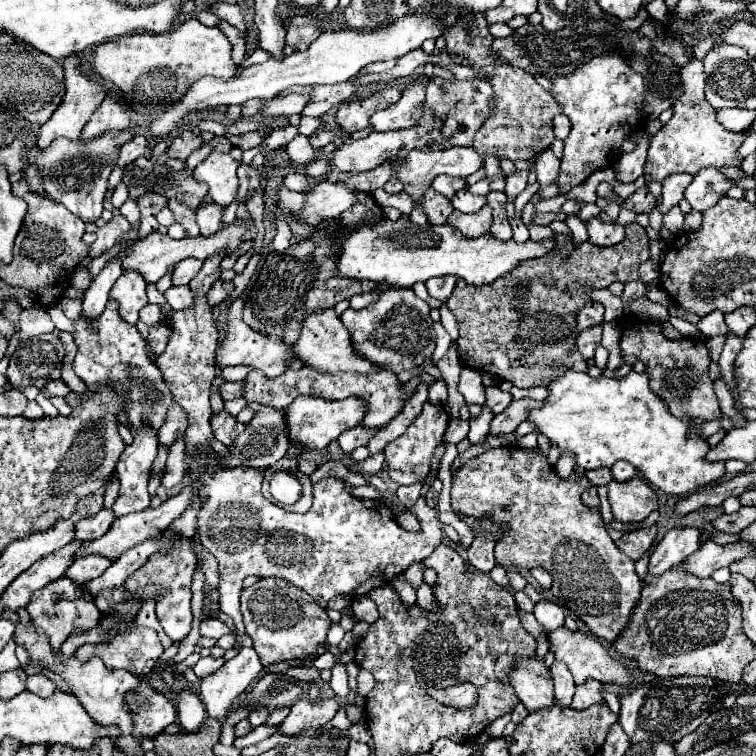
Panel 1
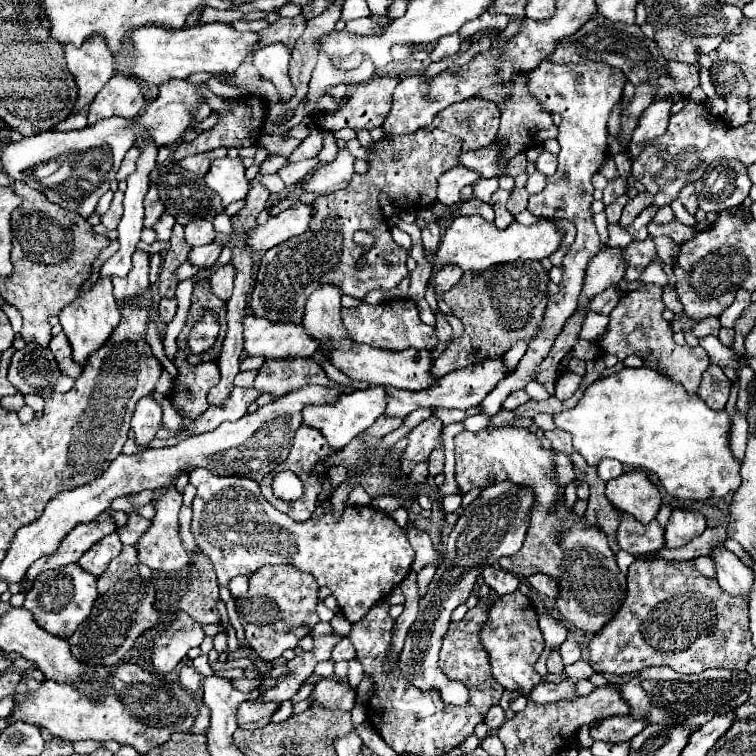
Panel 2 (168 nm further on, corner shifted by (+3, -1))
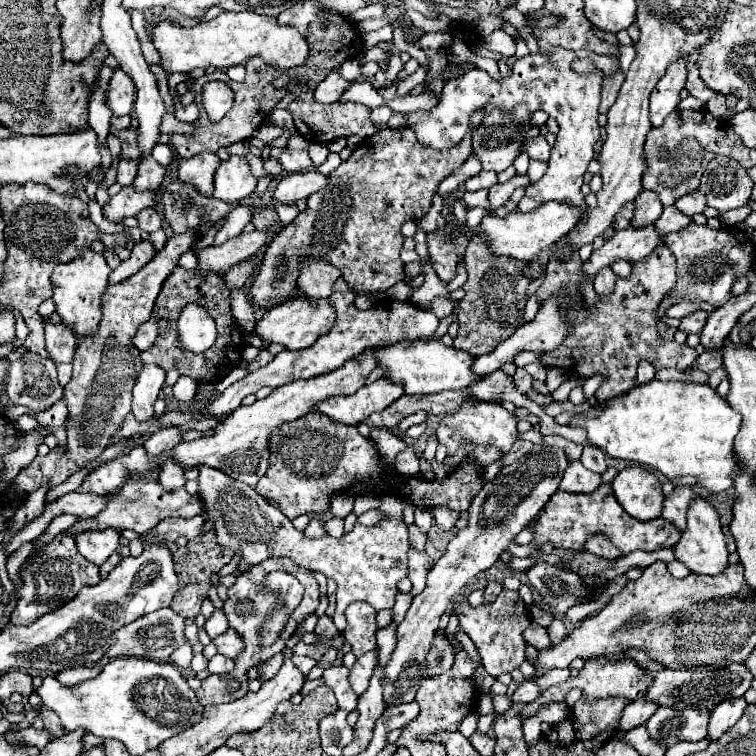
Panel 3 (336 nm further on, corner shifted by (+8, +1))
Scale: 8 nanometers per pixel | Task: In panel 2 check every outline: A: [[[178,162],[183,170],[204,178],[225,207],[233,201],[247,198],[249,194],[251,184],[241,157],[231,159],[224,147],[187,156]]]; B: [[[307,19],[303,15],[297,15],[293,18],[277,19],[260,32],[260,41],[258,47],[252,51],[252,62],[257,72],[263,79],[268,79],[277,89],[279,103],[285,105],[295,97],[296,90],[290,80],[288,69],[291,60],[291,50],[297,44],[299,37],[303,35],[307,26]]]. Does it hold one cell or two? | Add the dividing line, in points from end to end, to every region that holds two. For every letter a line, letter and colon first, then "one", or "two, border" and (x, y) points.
A: two, border (226, 156), (217, 157), (210, 165), (204, 178)
B: two, border (258, 47), (282, 42), (290, 50)

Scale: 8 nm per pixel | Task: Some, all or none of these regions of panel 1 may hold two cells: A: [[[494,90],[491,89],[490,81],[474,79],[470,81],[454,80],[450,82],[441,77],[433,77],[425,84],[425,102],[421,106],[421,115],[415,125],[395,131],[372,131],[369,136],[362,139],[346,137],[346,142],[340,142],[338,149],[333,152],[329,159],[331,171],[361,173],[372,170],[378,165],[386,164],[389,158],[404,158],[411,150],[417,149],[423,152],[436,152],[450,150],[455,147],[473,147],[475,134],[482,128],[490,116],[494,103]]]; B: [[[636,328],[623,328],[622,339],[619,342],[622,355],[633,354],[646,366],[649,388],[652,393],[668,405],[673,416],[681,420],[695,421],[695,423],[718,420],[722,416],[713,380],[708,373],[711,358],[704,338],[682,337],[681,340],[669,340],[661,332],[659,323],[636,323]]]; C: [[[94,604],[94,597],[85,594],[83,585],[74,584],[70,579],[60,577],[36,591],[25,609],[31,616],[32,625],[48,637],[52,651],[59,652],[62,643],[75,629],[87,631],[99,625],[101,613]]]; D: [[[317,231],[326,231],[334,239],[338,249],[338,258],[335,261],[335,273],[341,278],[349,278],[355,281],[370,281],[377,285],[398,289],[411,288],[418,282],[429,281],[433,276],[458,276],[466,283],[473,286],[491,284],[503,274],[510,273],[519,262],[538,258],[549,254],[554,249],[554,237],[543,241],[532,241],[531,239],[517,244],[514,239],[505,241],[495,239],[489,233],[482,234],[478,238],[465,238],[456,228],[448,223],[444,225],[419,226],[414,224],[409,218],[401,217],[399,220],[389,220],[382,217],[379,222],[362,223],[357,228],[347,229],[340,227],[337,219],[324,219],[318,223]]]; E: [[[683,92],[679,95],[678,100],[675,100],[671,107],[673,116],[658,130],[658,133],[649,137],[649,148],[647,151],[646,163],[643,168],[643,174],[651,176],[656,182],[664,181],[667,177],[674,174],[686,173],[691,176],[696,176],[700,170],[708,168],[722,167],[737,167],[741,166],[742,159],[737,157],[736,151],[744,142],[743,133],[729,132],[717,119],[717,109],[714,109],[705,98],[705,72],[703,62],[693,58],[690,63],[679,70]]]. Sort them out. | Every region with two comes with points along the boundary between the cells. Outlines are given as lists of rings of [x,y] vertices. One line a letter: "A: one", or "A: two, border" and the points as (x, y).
A: one
B: one
C: one
D: one
E: one

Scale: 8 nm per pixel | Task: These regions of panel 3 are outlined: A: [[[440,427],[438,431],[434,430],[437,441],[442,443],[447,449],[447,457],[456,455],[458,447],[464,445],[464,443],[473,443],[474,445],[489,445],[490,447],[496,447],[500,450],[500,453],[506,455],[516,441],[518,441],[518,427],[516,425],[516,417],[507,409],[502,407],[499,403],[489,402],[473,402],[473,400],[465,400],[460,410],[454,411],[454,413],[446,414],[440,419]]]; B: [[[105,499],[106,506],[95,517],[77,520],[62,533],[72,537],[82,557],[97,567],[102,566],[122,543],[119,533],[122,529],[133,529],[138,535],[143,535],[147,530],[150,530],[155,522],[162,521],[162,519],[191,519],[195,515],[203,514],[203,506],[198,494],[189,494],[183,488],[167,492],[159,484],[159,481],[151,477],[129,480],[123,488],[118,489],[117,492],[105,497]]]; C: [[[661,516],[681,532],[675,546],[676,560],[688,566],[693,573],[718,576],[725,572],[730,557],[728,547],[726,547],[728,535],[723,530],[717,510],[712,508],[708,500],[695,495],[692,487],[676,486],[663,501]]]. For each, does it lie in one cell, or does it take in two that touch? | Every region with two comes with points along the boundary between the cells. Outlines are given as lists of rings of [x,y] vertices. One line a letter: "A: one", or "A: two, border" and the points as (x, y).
A: one
B: two, border (118, 532), (114, 528), (108, 527), (101, 530), (82, 532), (74, 539)
C: two, border (696, 495), (687, 509), (686, 526), (682, 532)

